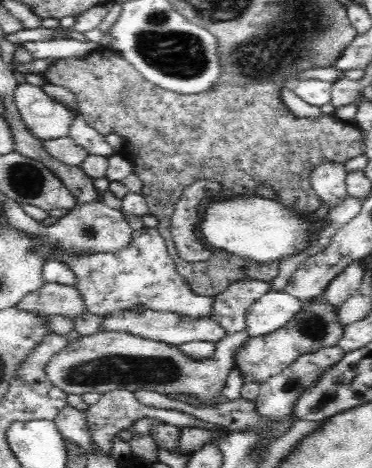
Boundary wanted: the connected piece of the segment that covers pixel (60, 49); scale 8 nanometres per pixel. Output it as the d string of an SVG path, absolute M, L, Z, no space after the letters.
M73 38L40 39L39 41L22 42L17 47L24 47L26 51L30 51L33 59L50 58L54 60L85 56L100 48L97 42L90 42L90 40L80 42Z

